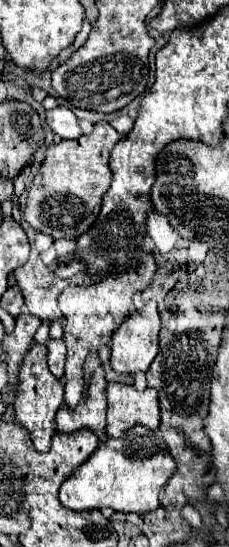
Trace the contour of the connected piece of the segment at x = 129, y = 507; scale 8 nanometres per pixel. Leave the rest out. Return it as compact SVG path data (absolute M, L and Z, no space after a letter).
M135 425L119 439L107 439L97 451L61 485L59 499L73 511L109 507L121 513L145 515L159 507L159 491L175 473L175 461L163 437L143 425Z

